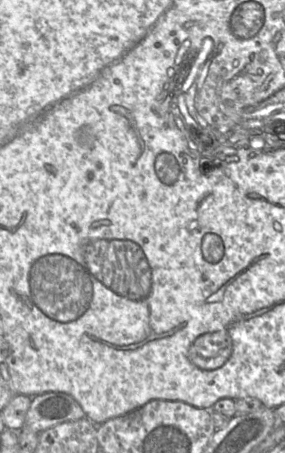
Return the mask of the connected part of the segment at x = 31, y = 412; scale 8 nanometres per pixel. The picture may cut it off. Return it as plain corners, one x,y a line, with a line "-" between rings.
47,392
32,397
25,417
25,429
40,433
68,421
85,418
79,403
69,394

